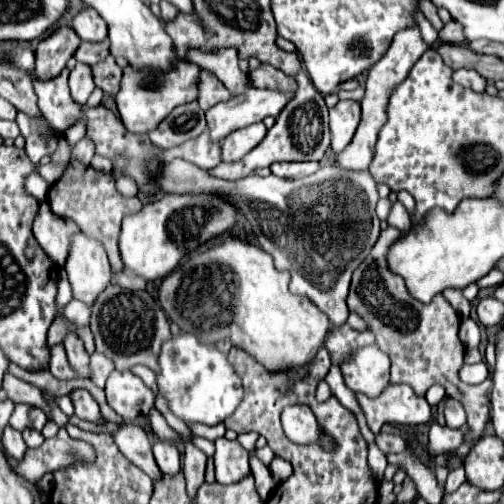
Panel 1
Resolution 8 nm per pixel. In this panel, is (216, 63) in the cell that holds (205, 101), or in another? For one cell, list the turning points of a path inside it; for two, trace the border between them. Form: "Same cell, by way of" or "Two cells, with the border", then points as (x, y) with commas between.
Two cells, with the border (203, 69), (212, 72), (233, 95)

